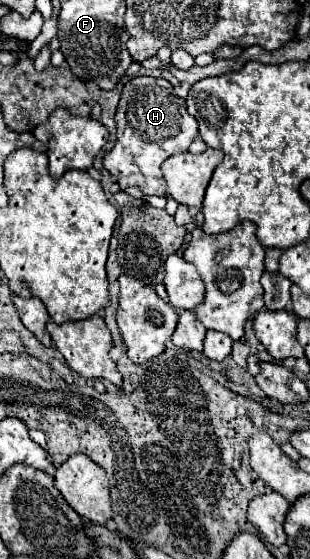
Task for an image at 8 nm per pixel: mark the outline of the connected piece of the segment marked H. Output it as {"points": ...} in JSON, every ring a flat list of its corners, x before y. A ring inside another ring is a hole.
{"points":[[131,78,123,86,121,102,115,112,117,144,105,156,103,166,117,180,119,188,137,186,143,194,167,196,161,162,177,152,187,152,189,144,199,136,197,120,187,112,185,100,173,94,173,86,165,78]]}

